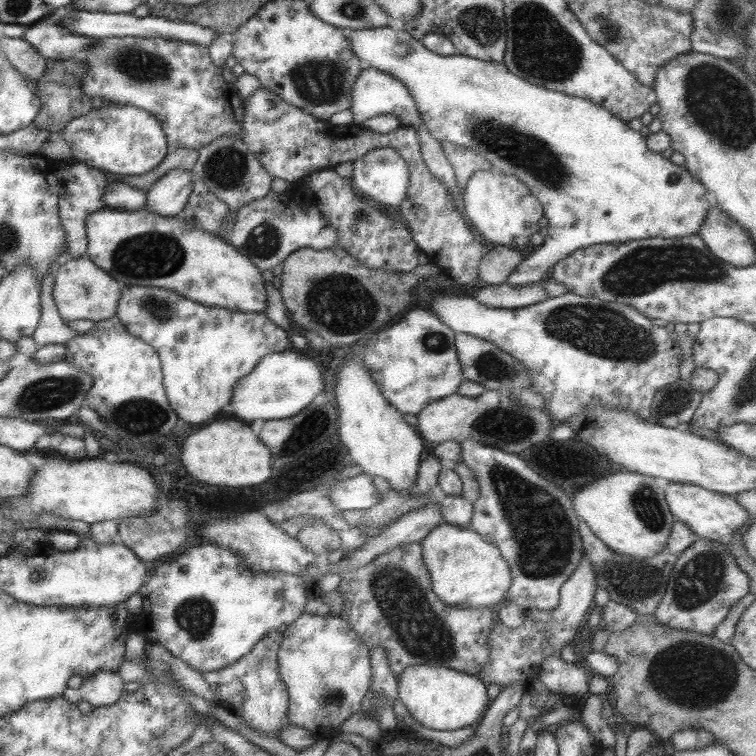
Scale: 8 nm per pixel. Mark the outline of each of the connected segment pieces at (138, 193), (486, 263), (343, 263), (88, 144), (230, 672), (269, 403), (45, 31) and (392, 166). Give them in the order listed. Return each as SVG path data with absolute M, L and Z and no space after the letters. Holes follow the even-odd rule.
M111 182L103 194L103 206L115 211L140 211L145 208L147 192L135 187L126 186L122 182Z
M496 246L483 256L477 273L484 284L498 285L504 283L512 271L522 262L522 255L507 246Z
M338 244L326 250L298 249L284 259L282 266L284 267L281 274L280 294L287 308L288 316L302 328L317 332L334 346L350 346L362 338L372 338L380 330L390 326L398 314L404 314L404 310L410 302L408 288L416 286L420 280L437 279L444 275L438 265L430 262L426 265L418 265L414 270L406 273L366 268Z
M105 105L98 110L74 117L61 130L72 157L91 168L120 176L137 176L156 169L167 156L167 138L160 123L145 110L135 106ZM96 118L104 120L106 127L96 134Z
M284 631L270 633L234 664L222 670L203 673L214 693L214 703L228 708L246 726L272 738L278 738L281 728L288 724L289 695L278 672L278 650L282 640Z
M292 351L267 354L250 374L236 382L227 410L229 414L234 412L240 420L288 418L306 408L317 394L323 392L324 387L323 374L310 357Z
M52 13L44 17L42 22L37 22L36 26L32 28L27 26L23 39L47 60L69 60L81 57L95 41L92 38L64 32L59 25L59 19Z
M378 147L368 152L362 159L352 164L352 177L350 177L353 188L360 192L360 196L369 198L371 202L382 206L397 207L406 198L408 186L410 186L410 170L408 164L390 147Z

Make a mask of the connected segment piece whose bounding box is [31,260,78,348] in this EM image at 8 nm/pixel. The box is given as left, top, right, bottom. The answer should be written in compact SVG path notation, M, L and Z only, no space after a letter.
M58 260L52 263L48 274L40 285L41 317L35 331L31 334L36 348L52 343L66 344L74 335L78 334L74 329L68 327L60 316L52 296L54 278L56 278L56 272L60 268L59 263Z

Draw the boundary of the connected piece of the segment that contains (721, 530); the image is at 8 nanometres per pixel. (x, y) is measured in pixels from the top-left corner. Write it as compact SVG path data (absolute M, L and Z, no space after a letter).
M670 484L665 488L665 499L675 520L683 522L700 540L705 538L718 541L723 536L732 535L738 529L743 530L750 522L748 513L735 497L712 492L700 486Z

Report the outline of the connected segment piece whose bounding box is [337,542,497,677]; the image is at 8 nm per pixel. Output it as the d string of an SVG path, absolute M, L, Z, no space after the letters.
M413 542L389 550L377 556L366 566L340 572L343 581L337 591L345 598L338 616L360 636L369 651L382 646L391 671L398 676L408 666L442 666L479 676L482 666L488 662L488 632L497 621L492 608L456 608L444 604L431 587L431 578L423 561L421 543Z

